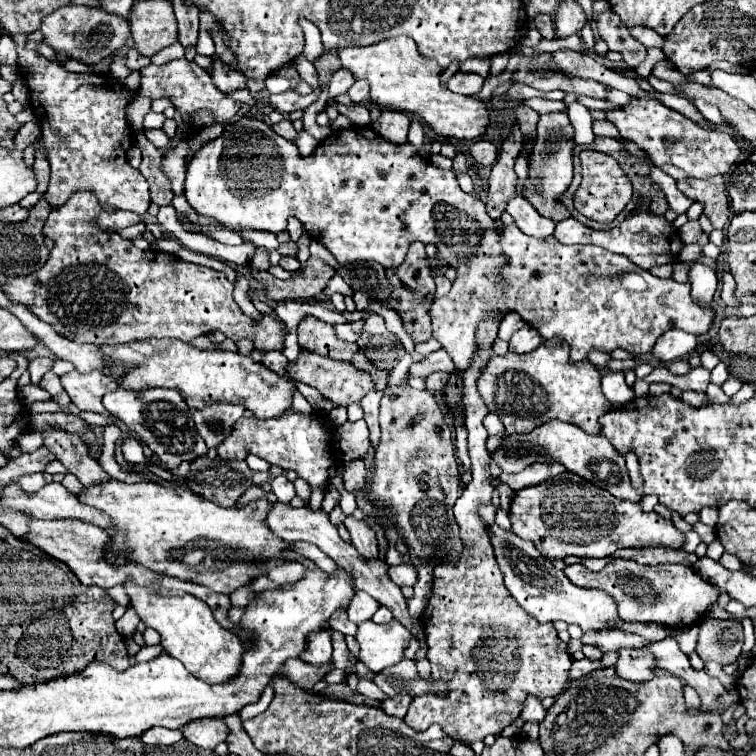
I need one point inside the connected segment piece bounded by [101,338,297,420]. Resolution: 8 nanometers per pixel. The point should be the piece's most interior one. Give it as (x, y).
(201, 377)

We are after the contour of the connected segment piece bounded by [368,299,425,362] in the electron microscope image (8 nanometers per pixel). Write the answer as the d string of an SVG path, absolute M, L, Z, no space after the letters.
M370 300L368 302L368 308L371 312L379 314L385 320L386 328L399 340L401 340L406 352L411 354L413 362L419 362L423 360L425 357L415 352L415 344L411 340L411 337L407 332L405 332L401 319L399 315L389 308L385 308L379 304L376 300Z

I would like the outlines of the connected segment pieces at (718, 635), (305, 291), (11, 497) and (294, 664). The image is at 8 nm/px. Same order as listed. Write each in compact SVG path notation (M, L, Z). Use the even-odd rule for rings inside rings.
M705 618L699 632L697 654L703 662L719 662L719 664L733 664L743 646L743 626L739 622L725 622Z
M311 256L305 262L303 270L289 280L277 280L269 272L259 272L251 268L251 276L267 290L267 300L271 302L287 302L319 296L327 286L327 282L333 278L333 274L335 270L315 256Z
M51 482L45 488L41 488L35 494L25 494L21 492L15 484L5 486L1 496L3 506L11 508L21 508L25 514L33 518L43 518L43 520L83 520L89 524L97 524L99 528L109 530L113 520L105 516L105 512L97 512L97 508L91 508L75 494L71 494L63 484Z
M293 658L293 660L287 660L283 668L285 668L285 676L293 684L311 690L319 680L325 680L325 676L333 670L333 664L327 664L327 666L317 668L317 666L307 664L307 662L299 660L299 658Z

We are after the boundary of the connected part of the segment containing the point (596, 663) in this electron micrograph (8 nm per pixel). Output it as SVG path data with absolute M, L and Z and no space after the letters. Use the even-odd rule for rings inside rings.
M589 658L573 660L571 672L569 672L569 680L573 680L573 678L581 678L581 676L587 676L589 672L595 672L595 670L601 670L601 668L605 668L605 666L601 664L601 660L589 660Z

